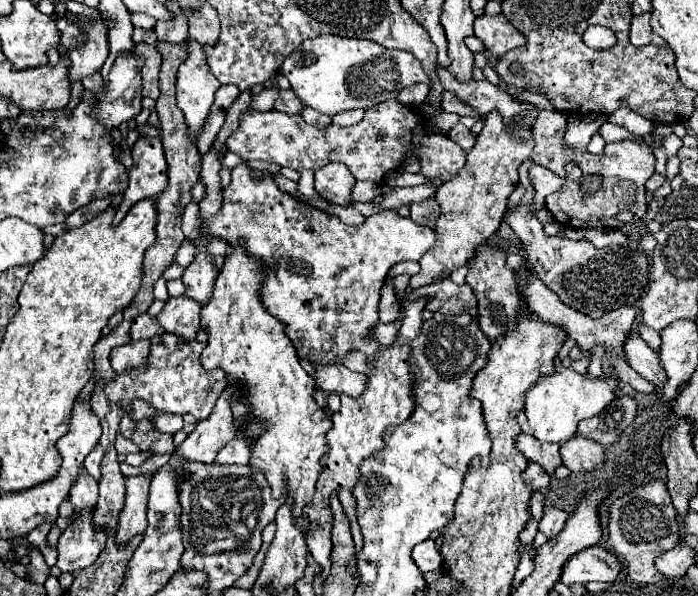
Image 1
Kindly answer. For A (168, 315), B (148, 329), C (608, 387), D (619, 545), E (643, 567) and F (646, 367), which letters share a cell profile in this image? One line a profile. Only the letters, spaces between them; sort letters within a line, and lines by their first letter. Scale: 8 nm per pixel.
A
B
C
D E
F

